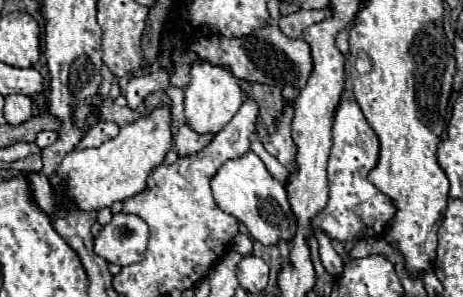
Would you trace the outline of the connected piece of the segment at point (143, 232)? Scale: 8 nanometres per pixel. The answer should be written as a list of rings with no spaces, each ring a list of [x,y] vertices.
[[[120,212],[112,216],[96,238],[94,252],[112,264],[128,266],[142,260],[148,236],[148,226],[140,216]]]

